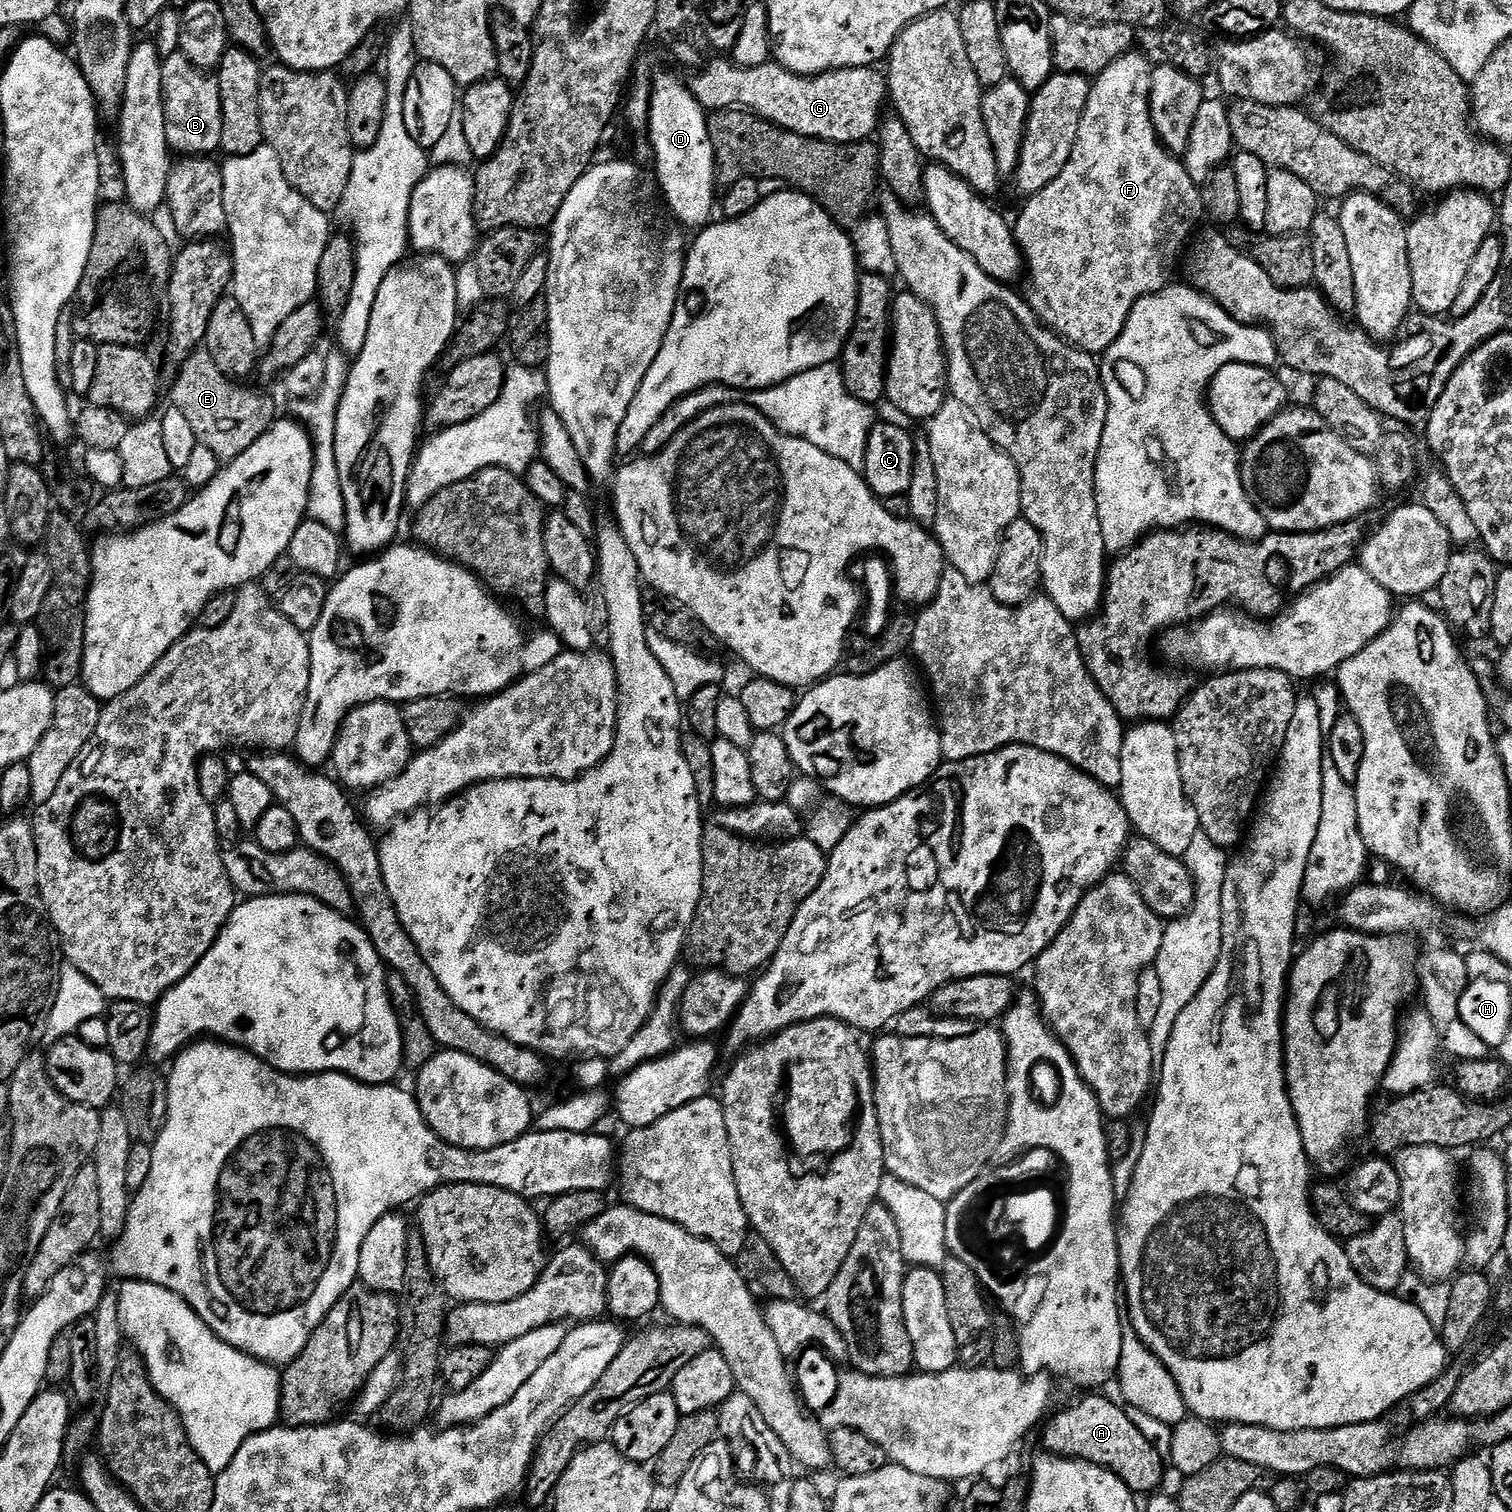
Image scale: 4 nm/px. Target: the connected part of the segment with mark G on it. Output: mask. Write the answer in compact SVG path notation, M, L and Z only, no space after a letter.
M727 60L705 63L705 113L744 109L762 120L769 120L788 132L808 136L811 140L829 140L832 144L858 144L877 131L889 99L888 82L883 71L875 67L840 68L821 76L799 76L781 64L767 62L753 68L742 68Z

